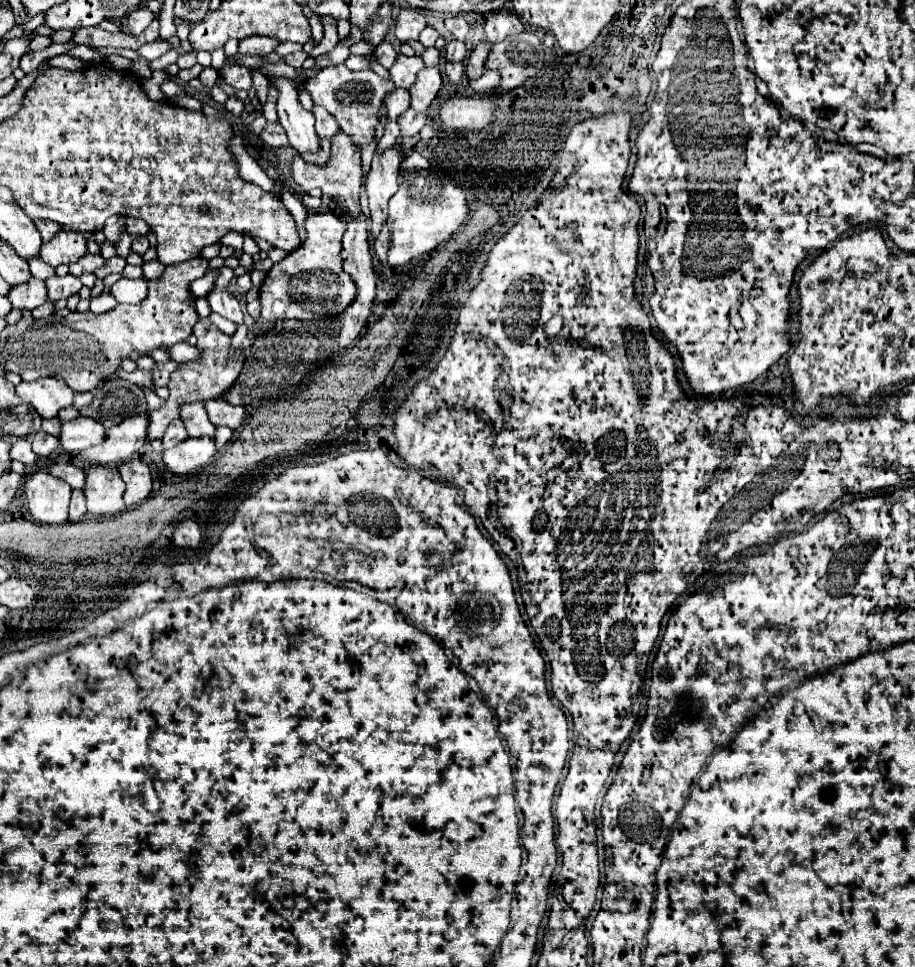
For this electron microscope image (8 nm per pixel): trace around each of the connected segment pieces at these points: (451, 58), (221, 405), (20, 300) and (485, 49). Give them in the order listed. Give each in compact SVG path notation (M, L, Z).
M451 40L451 42L445 46L445 58L447 58L447 62L463 62L465 56L467 56L465 42L461 42L461 40Z
M207 400L205 402L209 420L213 422L213 426L227 426L233 432L239 430L245 422L245 408L243 406L231 406L225 400Z
M31 278L27 284L19 284L11 288L7 298L19 310L33 310L47 302L47 288L45 288L45 282Z
M479 42L479 46L471 52L469 62L467 62L467 78L469 80L479 80L485 72L485 60L489 54L491 46L487 42Z

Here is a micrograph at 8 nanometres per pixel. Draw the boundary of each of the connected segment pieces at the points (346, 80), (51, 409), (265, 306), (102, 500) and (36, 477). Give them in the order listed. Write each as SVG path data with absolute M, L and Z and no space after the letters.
M327 66L317 76L305 80L303 88L309 92L315 106L321 106L331 112L337 118L339 128L353 140L353 144L357 148L363 148L375 138L381 106L395 90L395 84L391 80L383 80L373 70L353 72L345 66Z
M41 378L35 382L21 382L17 386L21 400L31 404L41 418L57 418L59 410L73 406L75 392L57 378Z
M311 212L307 218L307 242L301 244L295 252L289 252L279 264L267 272L265 282L261 284L259 298L261 298L261 316L265 320L321 320L323 316L337 316L347 304L355 298L355 284L343 272L343 258L341 258L341 238L347 232L347 222L343 222L333 212Z
M89 466L87 470L87 514L91 518L113 518L125 510L123 492L125 484L117 468L95 468Z
M33 472L25 482L25 494L31 516L39 524L63 524L67 522L67 506L71 498L71 486L49 472Z

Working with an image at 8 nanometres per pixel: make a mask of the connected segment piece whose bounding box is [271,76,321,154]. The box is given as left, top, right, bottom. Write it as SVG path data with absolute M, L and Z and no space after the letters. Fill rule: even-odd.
M273 76L271 86L275 86L279 90L277 114L279 114L279 122L283 124L283 128L289 136L289 144L301 154L319 152L321 138L315 132L315 116L301 106L295 84L289 78Z

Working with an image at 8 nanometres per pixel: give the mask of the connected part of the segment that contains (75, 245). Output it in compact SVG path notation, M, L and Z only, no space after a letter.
M61 230L55 240L49 240L41 248L41 260L51 264L53 268L61 264L73 264L87 254L87 240L81 232Z

